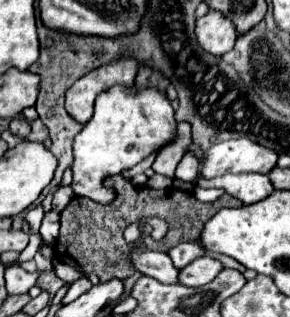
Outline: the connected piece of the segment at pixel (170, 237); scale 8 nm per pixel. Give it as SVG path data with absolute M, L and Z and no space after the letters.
M116 175L108 179L108 187L116 191L116 199L108 205L92 203L90 199L74 197L66 209L60 213L60 235L54 245L54 257L60 263L66 263L82 273L96 273L102 283L118 277L126 279L136 273L136 267L132 267L130 251L134 249L124 241L124 229L130 223L136 223L144 217L160 217L168 223L168 233L160 243L154 243L152 249L168 251L176 247L182 241L200 241L200 231L204 229L204 223L212 219L220 209L224 207L240 207L240 199L224 193L214 203L200 203L194 199L192 193L178 191L174 187L166 189L150 189L150 187L136 187L132 181L124 179L122 175Z

